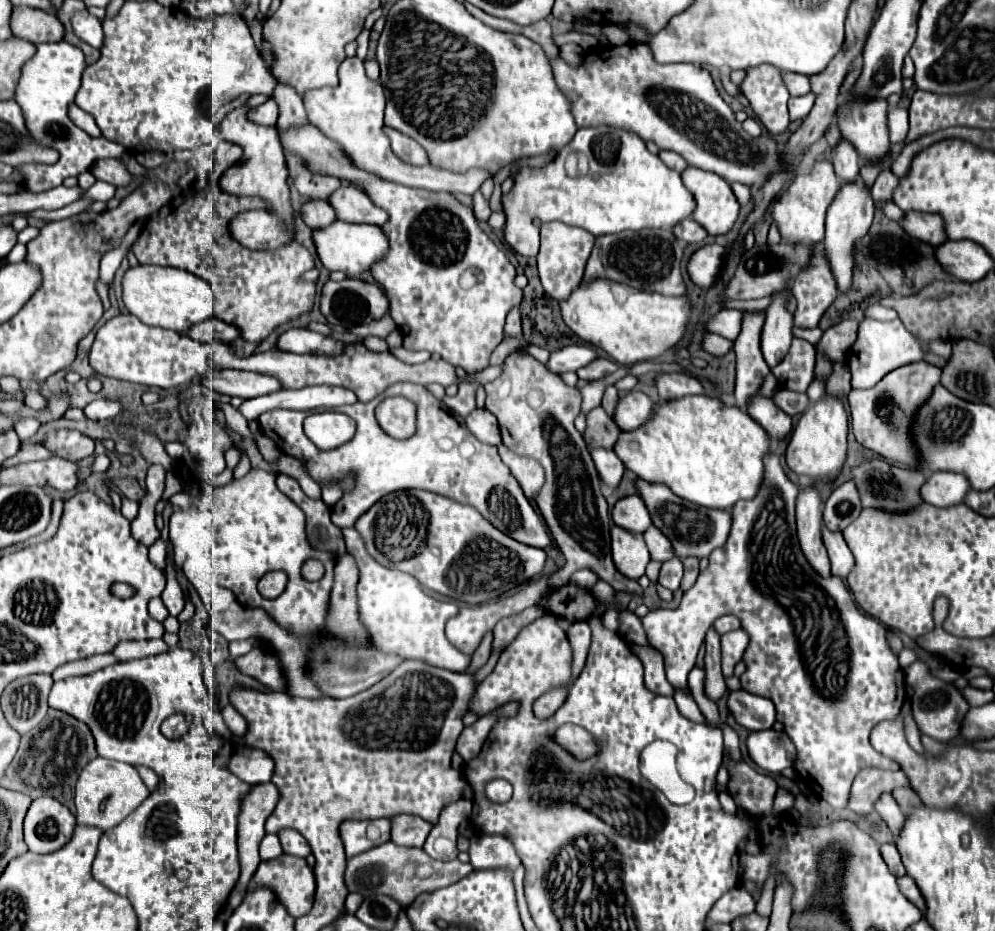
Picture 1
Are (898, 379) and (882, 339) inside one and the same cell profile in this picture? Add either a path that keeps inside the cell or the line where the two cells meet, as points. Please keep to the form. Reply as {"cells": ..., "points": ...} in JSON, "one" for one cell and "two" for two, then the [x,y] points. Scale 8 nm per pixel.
{"cells":"two","points":[[852,389],[872,388],[877,385],[879,380],[882,380],[893,370],[924,360]]}

